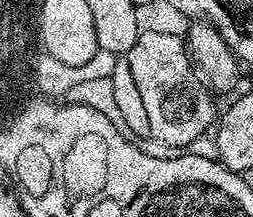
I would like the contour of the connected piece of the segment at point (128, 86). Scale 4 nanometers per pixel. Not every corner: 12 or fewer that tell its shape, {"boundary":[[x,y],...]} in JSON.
{"boundary":[[142,30],[117,56],[119,113],[138,140],[185,149],[214,96],[180,34]]}

